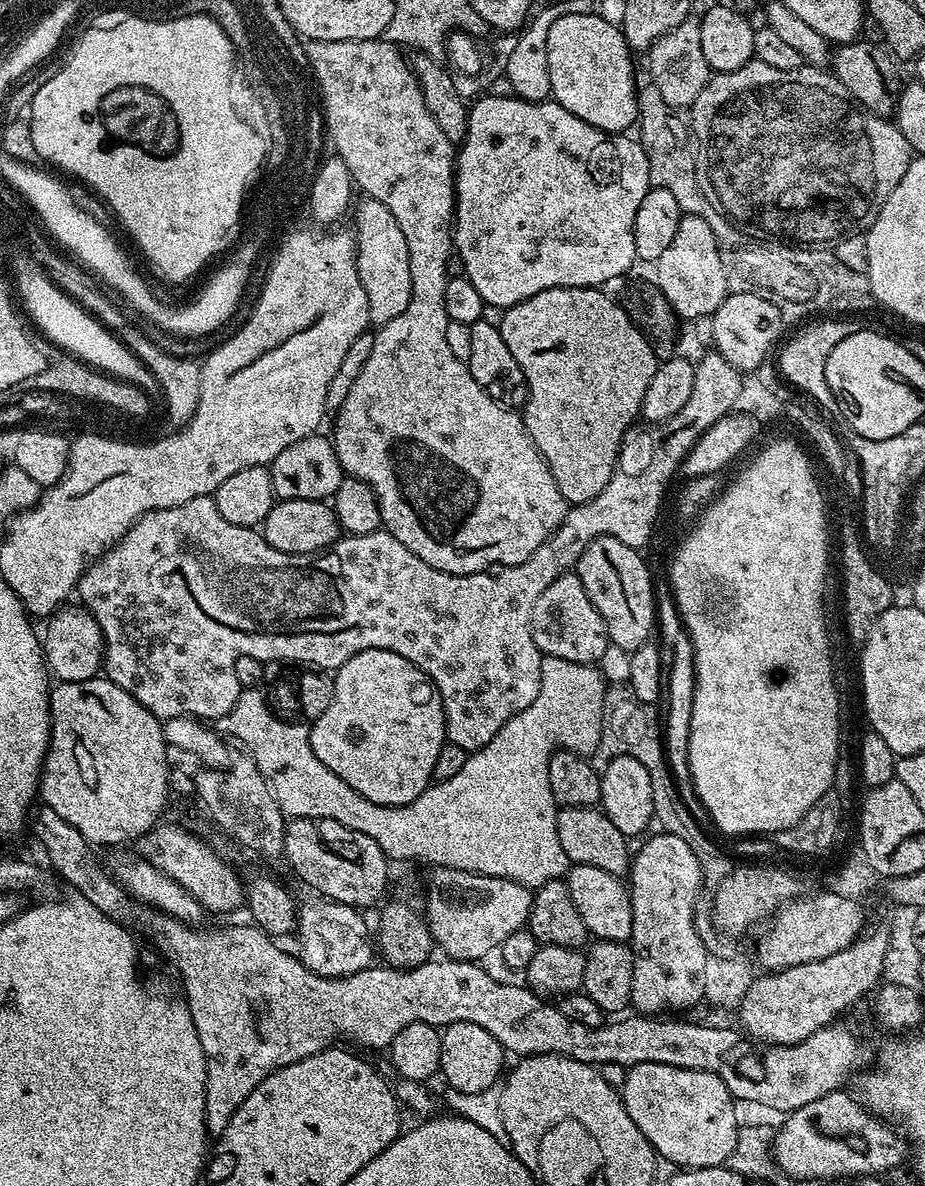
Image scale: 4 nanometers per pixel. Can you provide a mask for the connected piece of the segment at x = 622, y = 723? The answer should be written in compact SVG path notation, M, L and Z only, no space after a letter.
M623 683L616 684L607 689L604 693L604 717L602 718L602 734L600 741L596 747L596 751L591 753L590 763L595 772L603 773L604 767L610 763L615 756L629 756L630 758L638 758L638 762L642 762L642 766L646 766L646 774L650 774L650 790L654 790L654 810L652 811L655 823L659 825L665 832L670 832L682 838L682 842L686 842L686 846L690 846L690 850L694 850L694 854L698 858L700 868L704 871L705 881L709 885L715 886L721 880L727 878L729 872L732 871L733 861L728 861L728 856L711 840L705 829L698 826L694 813L684 805L684 799L680 797L680 791L676 788L677 777L672 775L672 771L668 769L668 759L664 757L664 738L662 735L662 716L653 705L642 702L632 689Z

